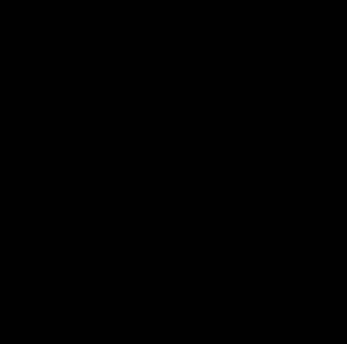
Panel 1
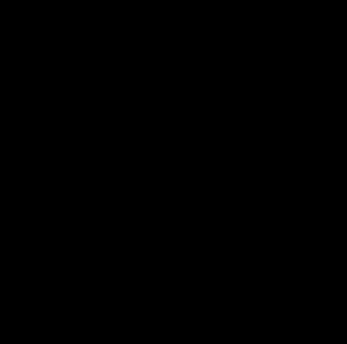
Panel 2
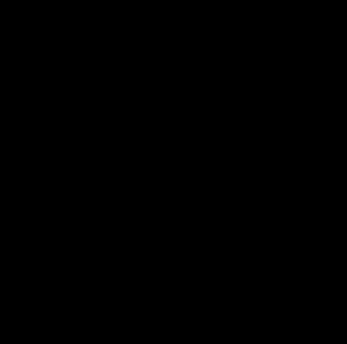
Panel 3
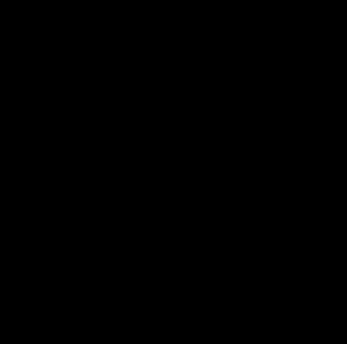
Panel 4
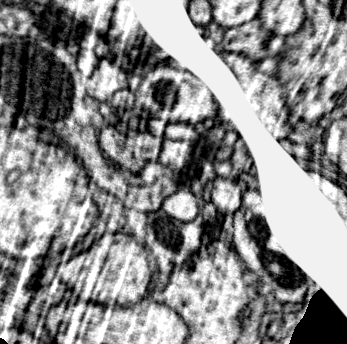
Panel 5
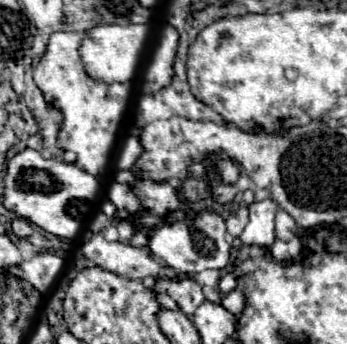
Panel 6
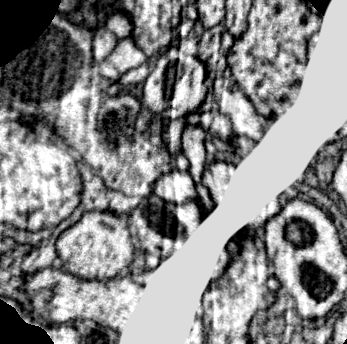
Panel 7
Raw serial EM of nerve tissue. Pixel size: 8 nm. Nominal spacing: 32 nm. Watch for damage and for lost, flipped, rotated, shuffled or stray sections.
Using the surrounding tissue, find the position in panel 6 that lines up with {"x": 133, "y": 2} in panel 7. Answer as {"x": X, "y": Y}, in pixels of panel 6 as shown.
{"x": 287, "y": 276}

